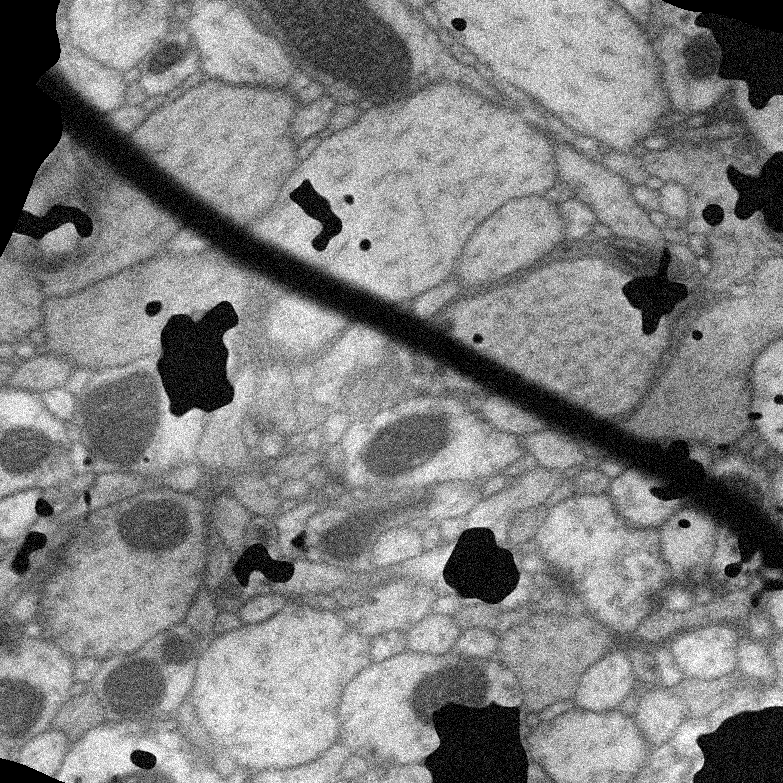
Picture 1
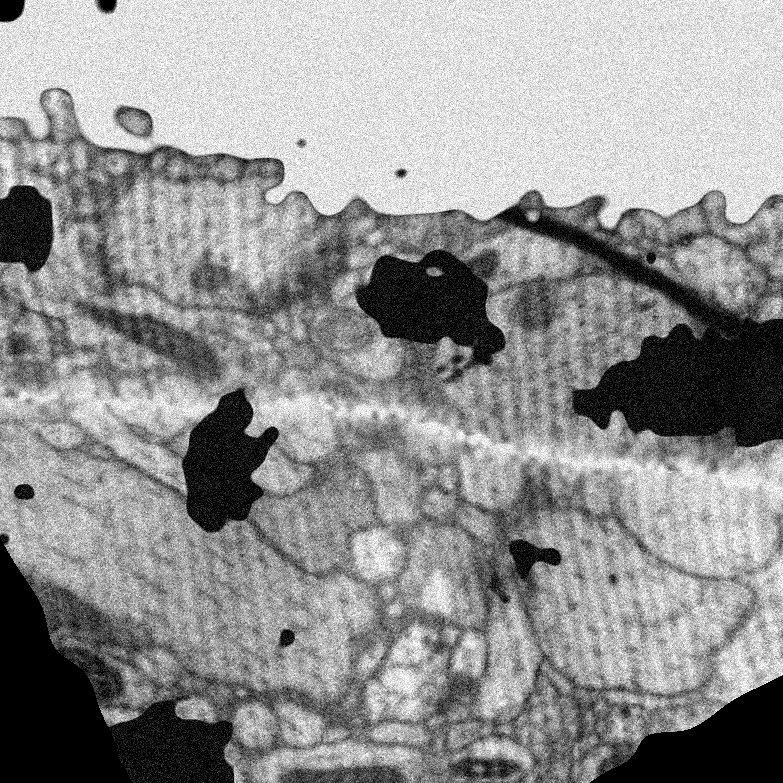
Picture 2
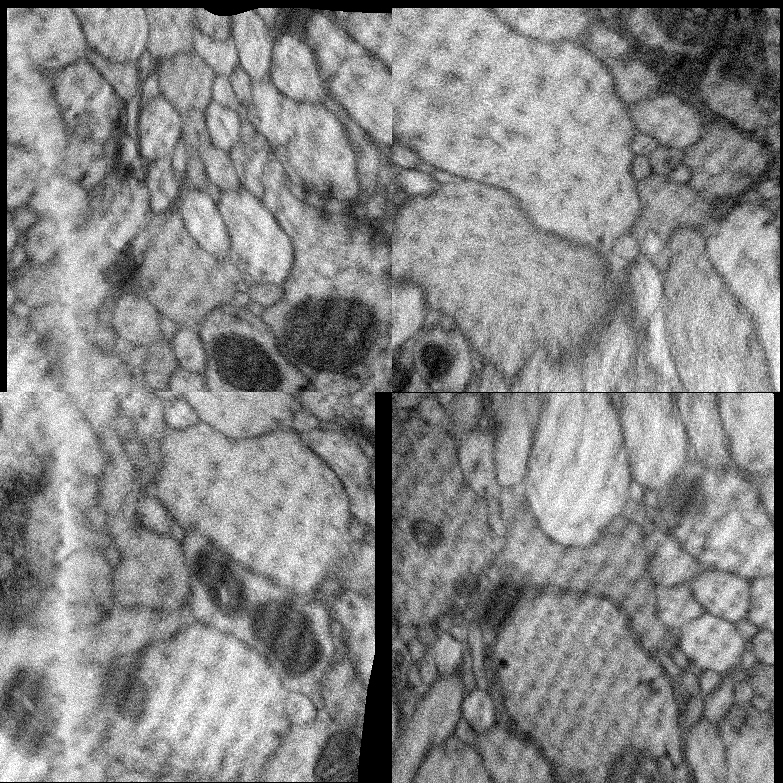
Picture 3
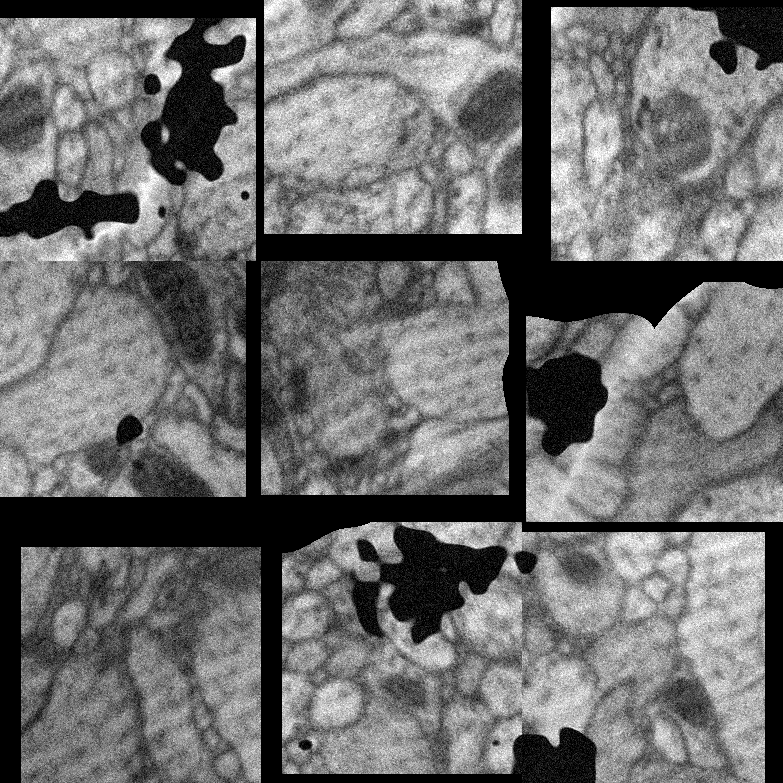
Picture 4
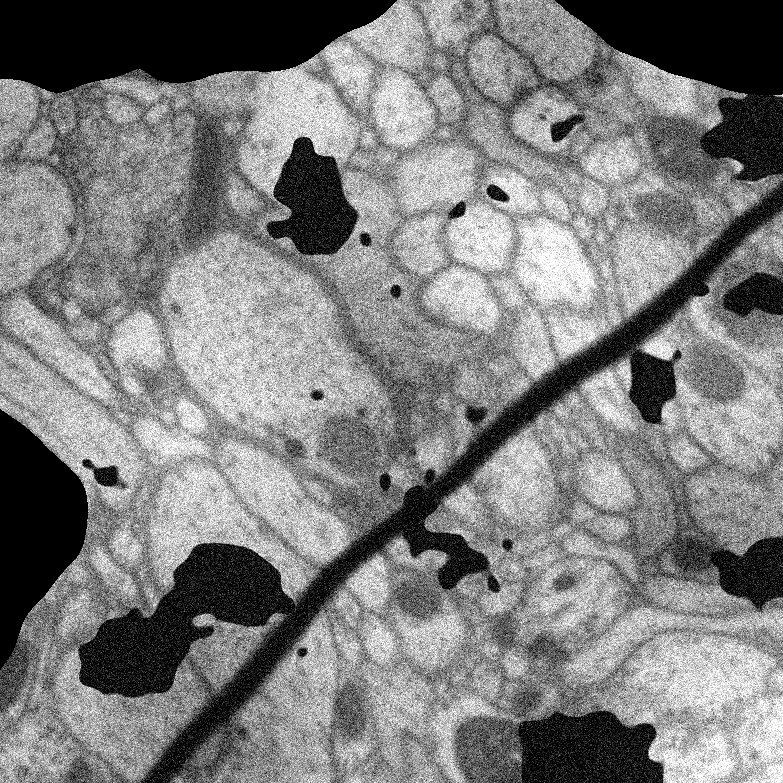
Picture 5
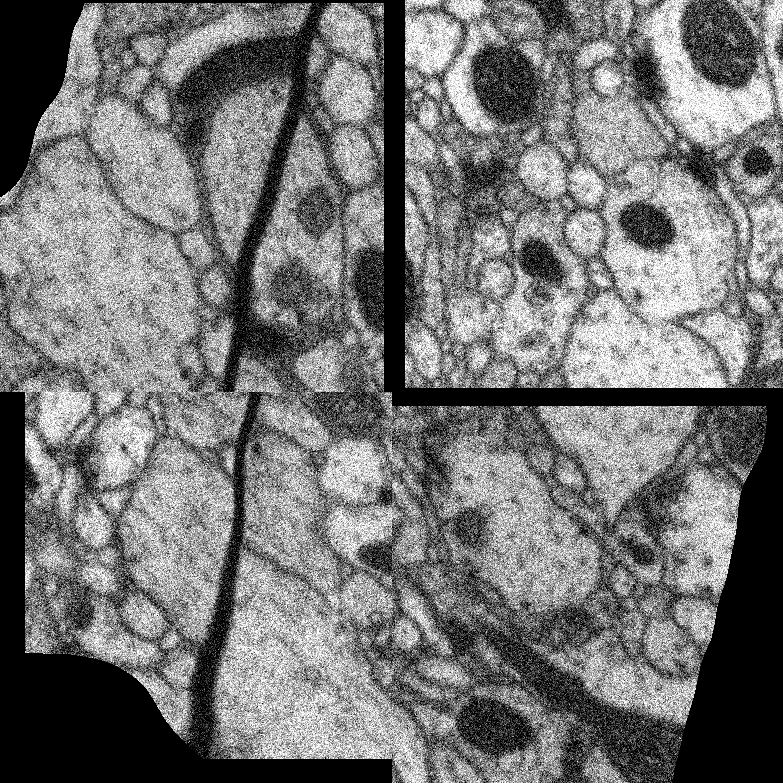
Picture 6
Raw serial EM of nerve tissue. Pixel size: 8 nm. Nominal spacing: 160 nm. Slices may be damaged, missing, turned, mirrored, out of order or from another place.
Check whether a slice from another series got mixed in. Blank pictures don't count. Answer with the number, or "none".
none

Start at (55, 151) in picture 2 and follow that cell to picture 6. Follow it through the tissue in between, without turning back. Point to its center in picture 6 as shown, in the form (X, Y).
(665, 648)

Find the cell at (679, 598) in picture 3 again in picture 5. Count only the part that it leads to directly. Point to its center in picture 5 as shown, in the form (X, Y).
(417, 234)

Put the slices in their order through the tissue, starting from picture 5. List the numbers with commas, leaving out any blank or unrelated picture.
5, 4, 3, 1, 6, 2

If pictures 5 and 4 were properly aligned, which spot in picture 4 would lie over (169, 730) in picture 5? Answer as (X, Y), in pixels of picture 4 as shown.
(101, 375)

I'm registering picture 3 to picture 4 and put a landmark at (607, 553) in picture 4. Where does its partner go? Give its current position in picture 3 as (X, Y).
(717, 137)

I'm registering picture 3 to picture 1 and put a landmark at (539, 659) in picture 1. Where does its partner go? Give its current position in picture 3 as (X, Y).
(181, 280)

